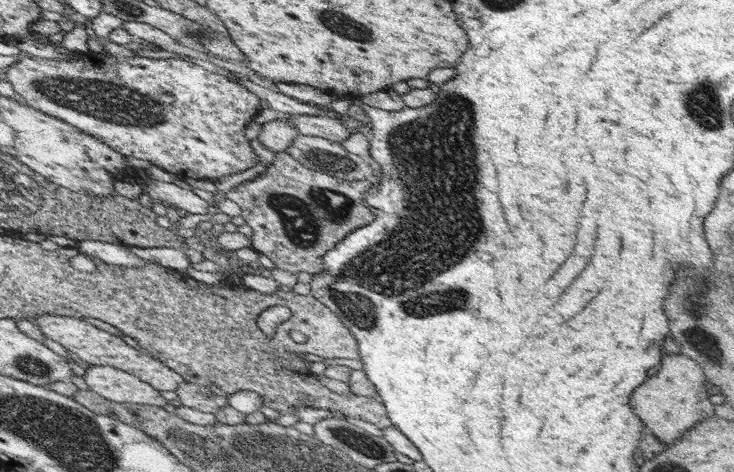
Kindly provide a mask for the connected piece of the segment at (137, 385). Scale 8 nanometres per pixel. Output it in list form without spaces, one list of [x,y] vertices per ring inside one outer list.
[[[85,366],[86,374],[83,376],[88,387],[100,396],[112,402],[132,402],[132,404],[144,404],[152,406],[166,406],[169,400],[161,396],[160,391],[152,388],[148,383],[142,382],[136,376],[117,370],[112,366]]]

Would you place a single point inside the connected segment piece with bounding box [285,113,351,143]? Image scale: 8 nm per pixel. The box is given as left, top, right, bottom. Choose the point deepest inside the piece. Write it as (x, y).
(325, 127)

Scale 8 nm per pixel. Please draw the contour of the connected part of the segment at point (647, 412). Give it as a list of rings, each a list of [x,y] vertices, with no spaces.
[[[663,354],[658,373],[648,377],[644,386],[632,394],[632,410],[643,422],[645,428],[649,428],[661,443],[673,442],[673,439],[681,438],[694,424],[714,416],[714,404],[706,394],[704,388],[704,374],[696,359],[687,358],[686,354]]]

